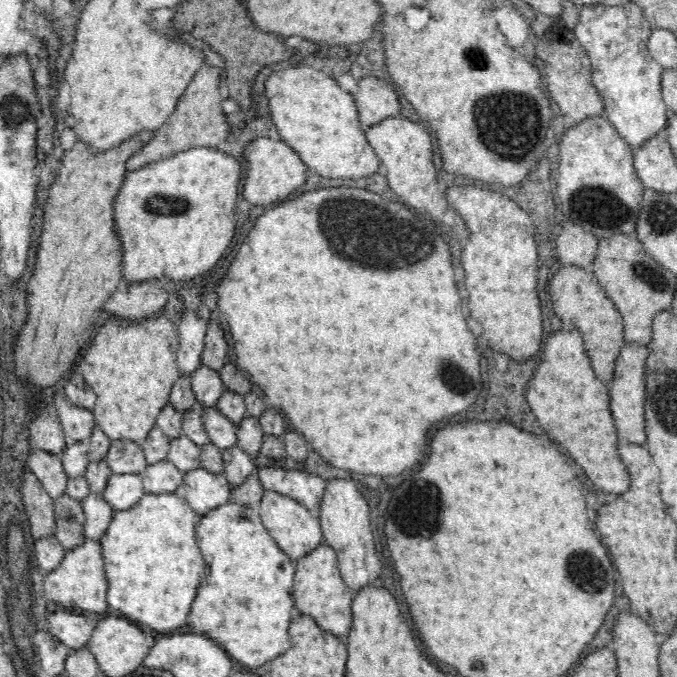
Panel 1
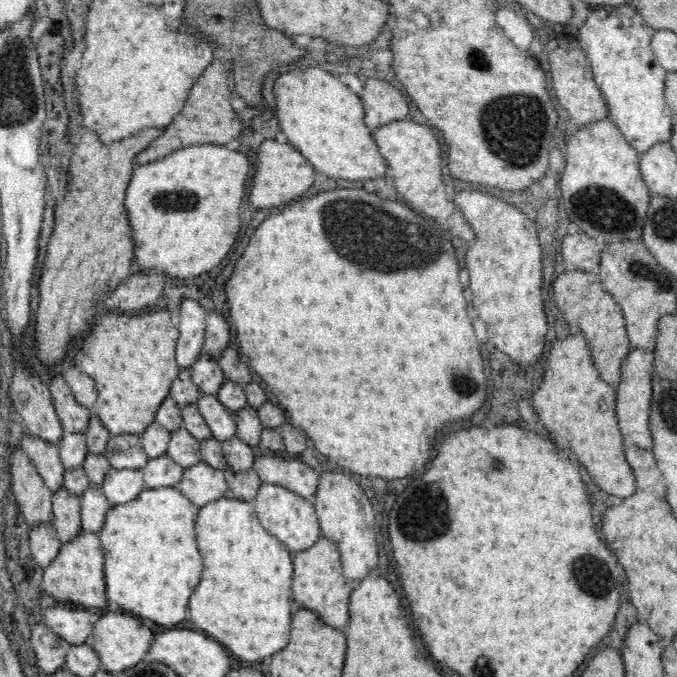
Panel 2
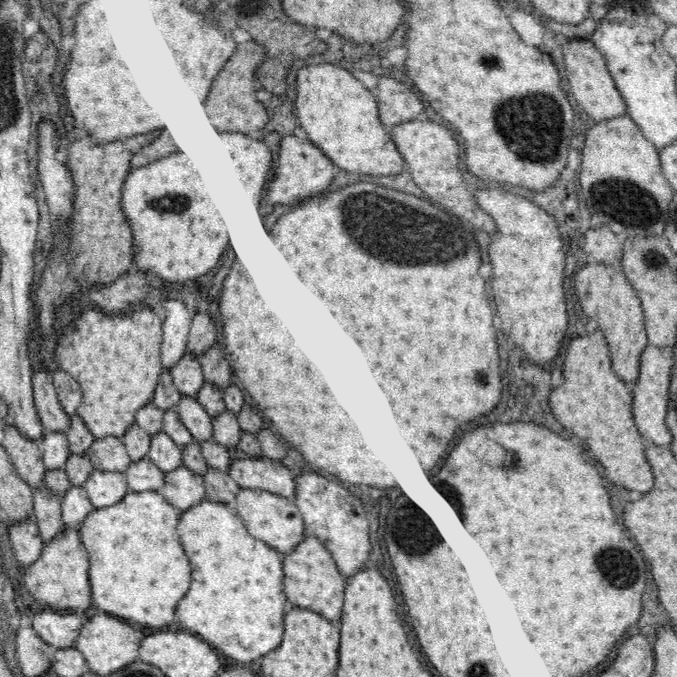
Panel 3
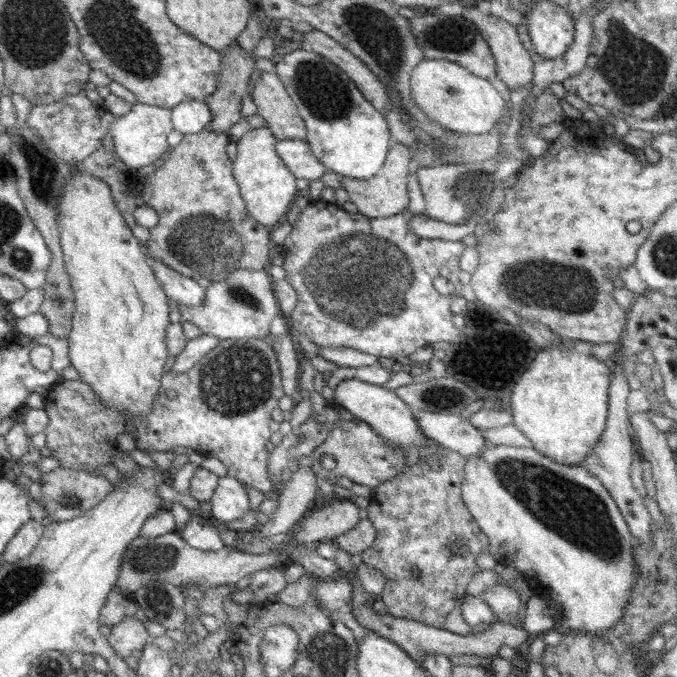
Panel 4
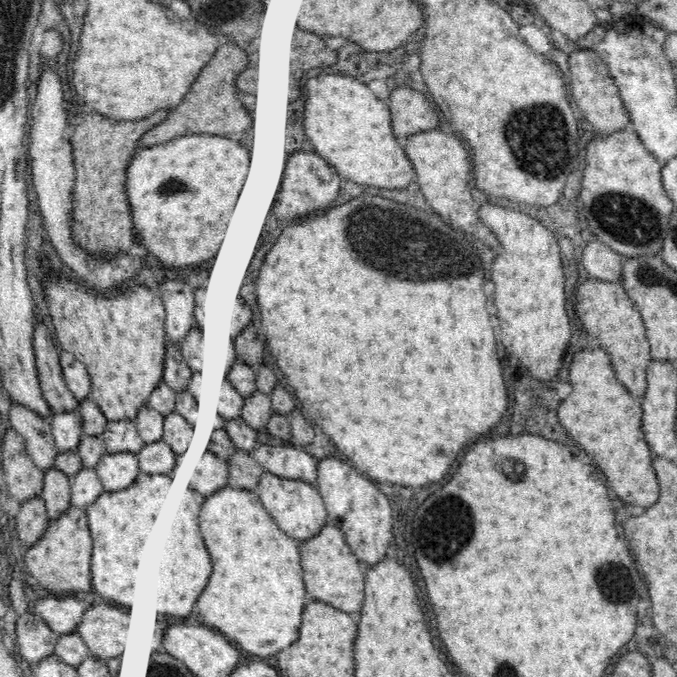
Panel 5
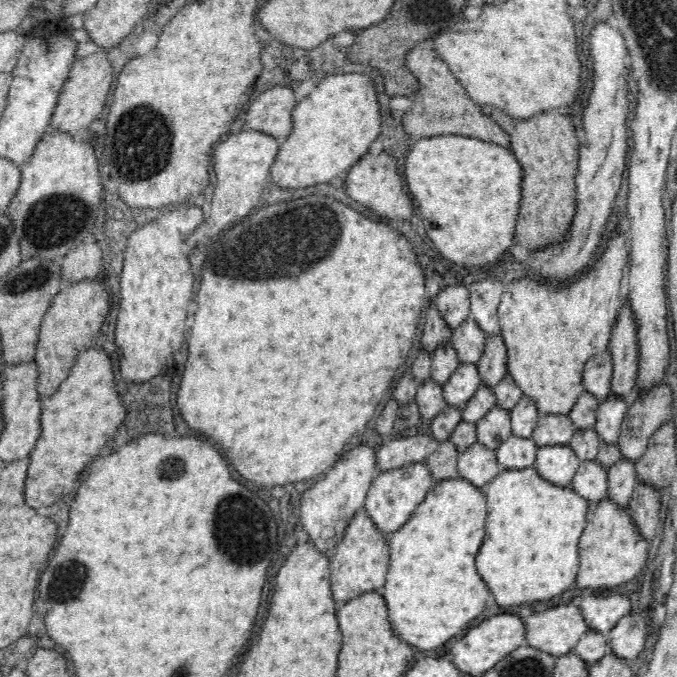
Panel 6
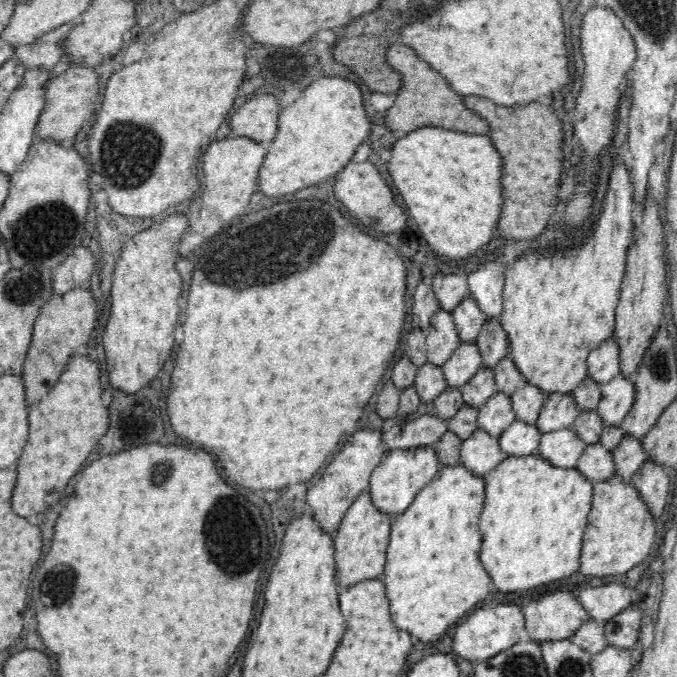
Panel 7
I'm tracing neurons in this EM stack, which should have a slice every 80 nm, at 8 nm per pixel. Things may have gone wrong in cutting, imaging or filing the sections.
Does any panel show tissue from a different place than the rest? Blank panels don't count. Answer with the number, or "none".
4

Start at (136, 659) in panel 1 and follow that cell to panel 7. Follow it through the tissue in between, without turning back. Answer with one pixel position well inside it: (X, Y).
(558, 615)

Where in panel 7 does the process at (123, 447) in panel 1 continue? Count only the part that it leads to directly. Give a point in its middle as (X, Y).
(558, 411)

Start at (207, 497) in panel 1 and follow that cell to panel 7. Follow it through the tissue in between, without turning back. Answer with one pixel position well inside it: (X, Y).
(481, 454)

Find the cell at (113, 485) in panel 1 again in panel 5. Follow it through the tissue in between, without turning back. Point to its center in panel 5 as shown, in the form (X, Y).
(117, 470)

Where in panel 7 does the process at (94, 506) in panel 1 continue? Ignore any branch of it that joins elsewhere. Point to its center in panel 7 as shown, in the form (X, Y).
(595, 462)

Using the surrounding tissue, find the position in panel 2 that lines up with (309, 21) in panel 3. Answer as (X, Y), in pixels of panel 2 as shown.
(298, 27)

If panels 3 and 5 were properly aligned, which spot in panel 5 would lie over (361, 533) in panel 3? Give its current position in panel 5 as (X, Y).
(385, 531)

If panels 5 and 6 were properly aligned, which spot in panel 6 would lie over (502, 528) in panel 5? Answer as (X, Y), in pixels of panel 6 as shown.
(188, 525)

